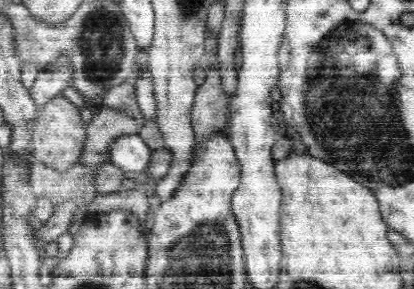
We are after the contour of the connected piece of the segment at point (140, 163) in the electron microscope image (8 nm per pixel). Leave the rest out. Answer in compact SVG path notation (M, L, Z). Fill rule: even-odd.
M139 133L126 134L121 137L111 151L111 161L125 171L144 171L147 173L153 164L154 151L147 139Z

